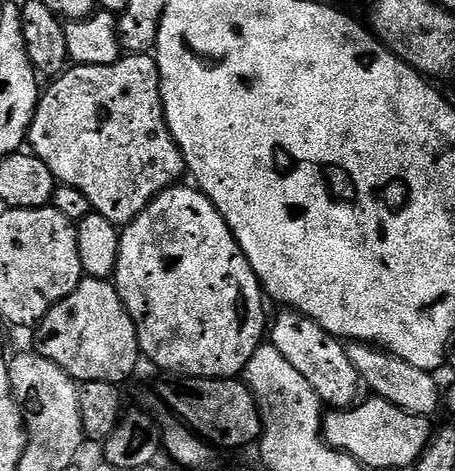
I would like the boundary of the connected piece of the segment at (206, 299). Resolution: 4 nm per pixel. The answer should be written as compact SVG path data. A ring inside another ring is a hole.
M172 186L167 188L160 196L152 200L151 205L134 222L122 229L119 237L119 257L117 258L113 283L115 289L119 291L119 297L125 306L125 310L129 310L129 314L135 323L140 353L146 359L148 356L157 367L163 368L159 370L167 374L178 374L180 376L202 376L205 380L235 378L242 373L243 367L249 362L249 358L253 358L253 354L257 351L259 345L264 343L265 333L269 328L269 312L267 316L266 310L263 309L265 293L259 285L259 279L253 270L253 266L249 266L237 238L229 230L225 218L221 218L217 206L213 206L213 202L209 202L207 195L200 192L198 187L183 187Z

